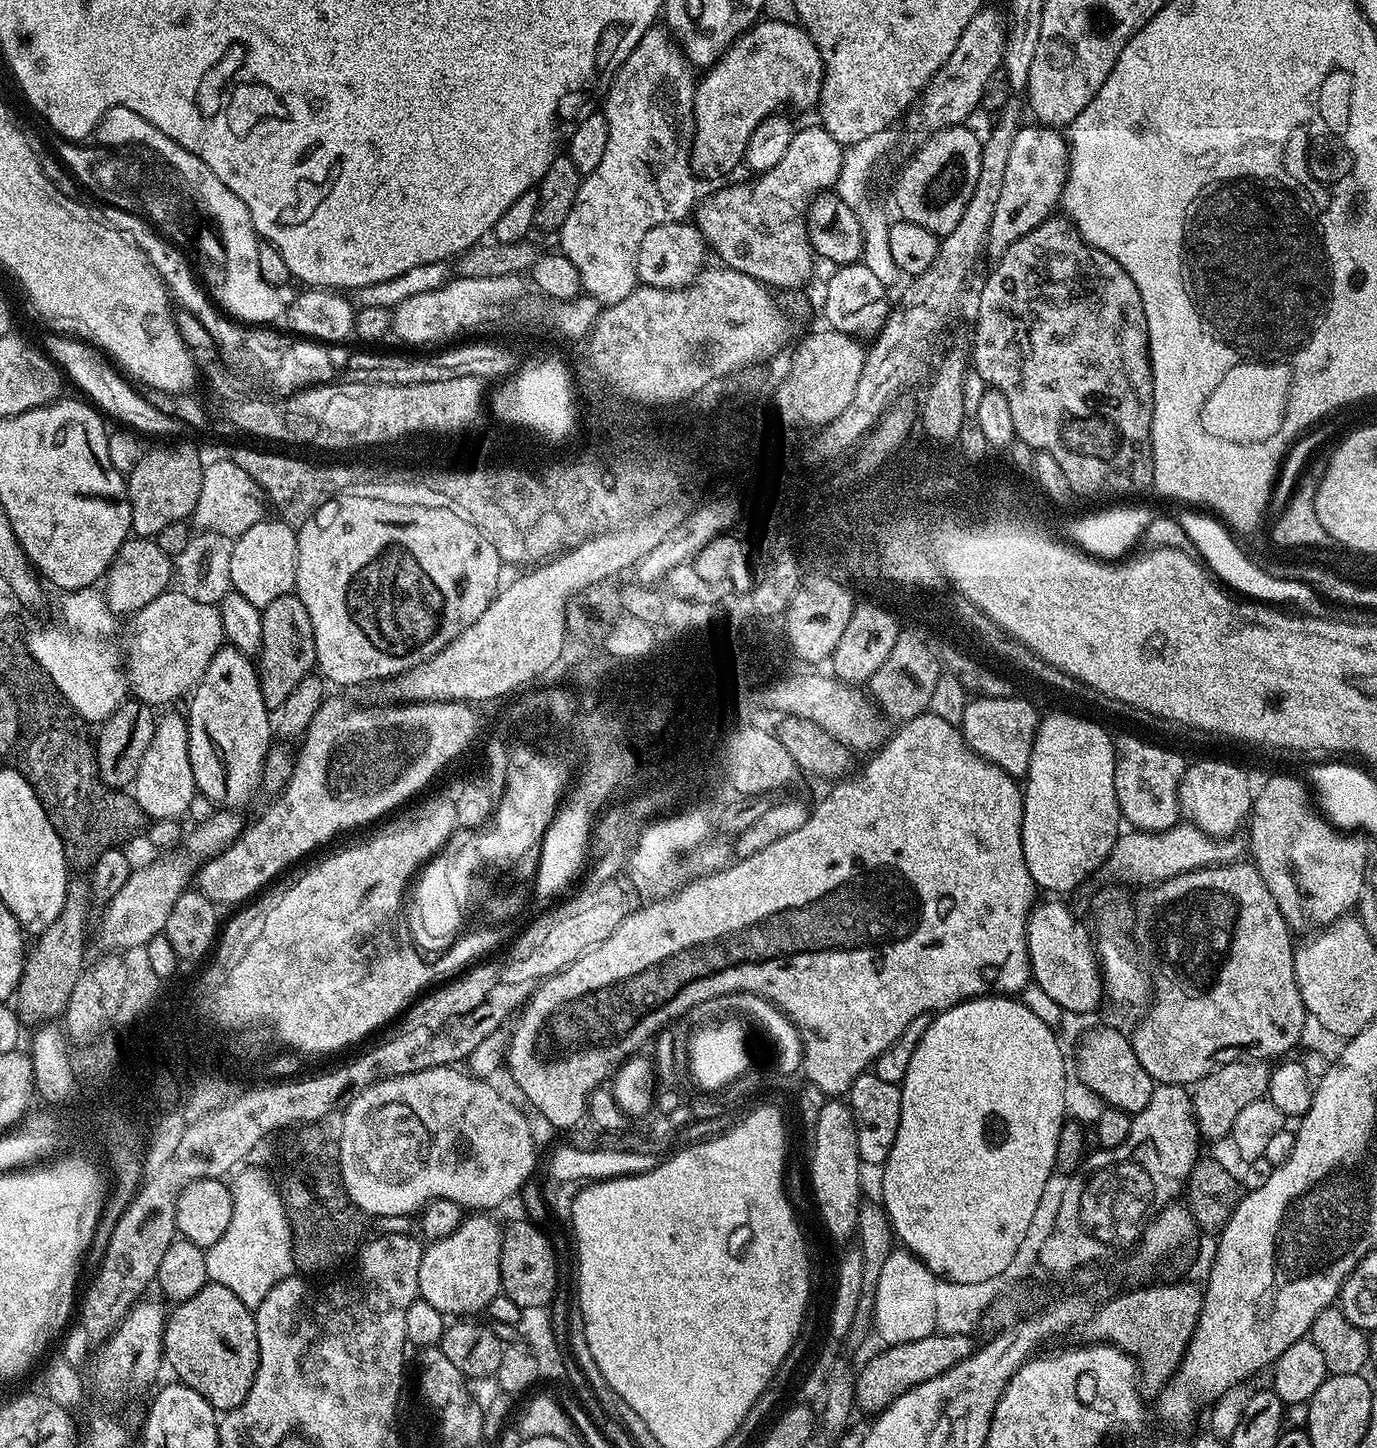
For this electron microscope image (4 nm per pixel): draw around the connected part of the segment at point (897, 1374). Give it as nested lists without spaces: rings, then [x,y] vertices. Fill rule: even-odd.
[[[933,1333],[908,1343],[900,1343],[885,1347],[884,1351],[872,1357],[862,1368],[857,1371],[853,1383],[853,1399],[855,1403],[866,1410],[873,1412],[888,1407],[900,1394],[928,1381],[938,1374],[952,1369],[957,1362],[964,1361],[972,1356],[976,1349],[970,1334],[946,1335]]]

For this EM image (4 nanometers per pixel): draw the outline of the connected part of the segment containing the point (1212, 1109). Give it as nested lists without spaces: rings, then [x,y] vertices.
[[[1238,1060],[1234,1064],[1221,1064],[1215,1068],[1209,1076],[1204,1076],[1201,1080],[1197,1080],[1191,1089],[1192,1112],[1196,1116],[1196,1125],[1200,1127],[1200,1135],[1205,1141],[1220,1140],[1229,1135],[1234,1126],[1234,1118],[1238,1118],[1238,1114],[1246,1106],[1250,1106],[1250,1102],[1265,1099],[1268,1095],[1268,1078],[1270,1068],[1263,1060]]]

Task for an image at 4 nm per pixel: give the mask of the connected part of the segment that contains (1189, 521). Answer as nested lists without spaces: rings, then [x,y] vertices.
[[[1200,510],[1184,511],[1188,512],[1184,512],[1182,514],[1179,513],[1178,516],[1180,524],[1183,530],[1185,530],[1186,534],[1189,536],[1190,542],[1192,542],[1193,546],[1197,548],[1197,557],[1199,557],[1199,559],[1202,561],[1203,567],[1207,569],[1207,571],[1211,573],[1211,575],[1215,577],[1215,579],[1219,581],[1221,585],[1227,586],[1233,593],[1241,592],[1241,594],[1236,594],[1239,594],[1244,598],[1251,598],[1256,602],[1267,602],[1272,606],[1288,606],[1284,604],[1293,604],[1293,606],[1296,607],[1293,609],[1296,610],[1315,609],[1312,607],[1315,606],[1316,602],[1318,603],[1318,595],[1311,585],[1305,584],[1300,579],[1289,578],[1287,575],[1285,575],[1285,577],[1271,576],[1266,569],[1259,568],[1259,566],[1256,565],[1255,562],[1252,561],[1251,558],[1248,557],[1238,545],[1236,545],[1237,537],[1233,535],[1233,533],[1229,531],[1229,529],[1225,527],[1225,525],[1221,523],[1221,521],[1217,519],[1215,515],[1205,514]]]

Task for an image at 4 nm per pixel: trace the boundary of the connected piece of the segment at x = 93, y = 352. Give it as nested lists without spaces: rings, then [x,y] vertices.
[[[48,332],[42,343],[43,351],[47,354],[48,358],[62,372],[65,377],[72,383],[72,381],[85,393],[82,393],[101,413],[104,413],[109,419],[114,418],[124,425],[126,428],[138,434],[146,436],[152,434],[154,436],[172,436],[168,438],[178,438],[183,430],[186,430],[186,424],[180,419],[172,415],[164,414],[162,410],[156,408],[152,403],[147,400],[147,397],[141,394],[118,370],[117,367],[102,353],[95,345],[87,341],[78,340],[75,337],[68,337],[63,333]]]

